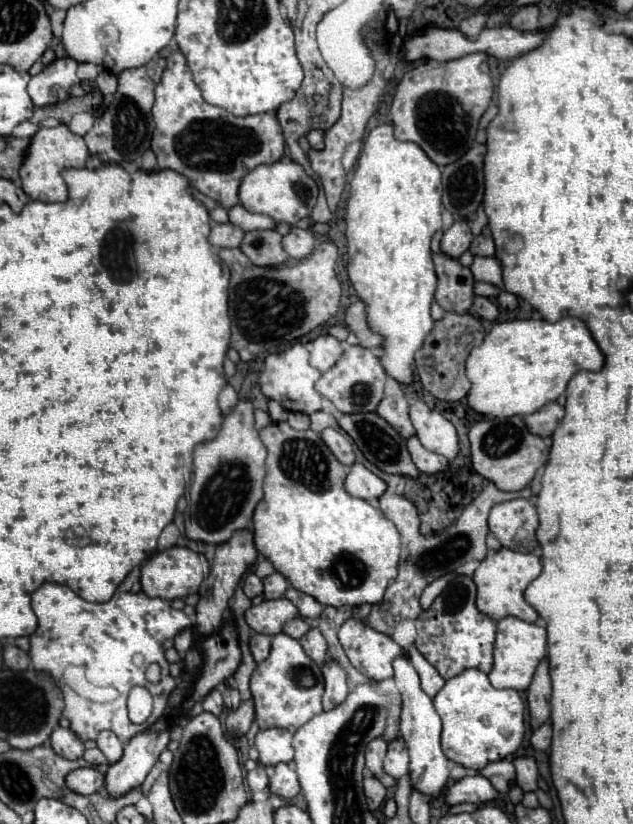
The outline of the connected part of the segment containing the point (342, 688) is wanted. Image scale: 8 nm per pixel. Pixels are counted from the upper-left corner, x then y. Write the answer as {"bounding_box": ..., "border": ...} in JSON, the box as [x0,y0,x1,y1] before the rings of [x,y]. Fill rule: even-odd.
{"bounding_box":[323,660,349,710],"border":[[[331,660],[323,664],[323,676],[325,676],[323,710],[331,710],[333,706],[337,706],[337,702],[343,702],[349,694],[347,672],[335,660]]]}

